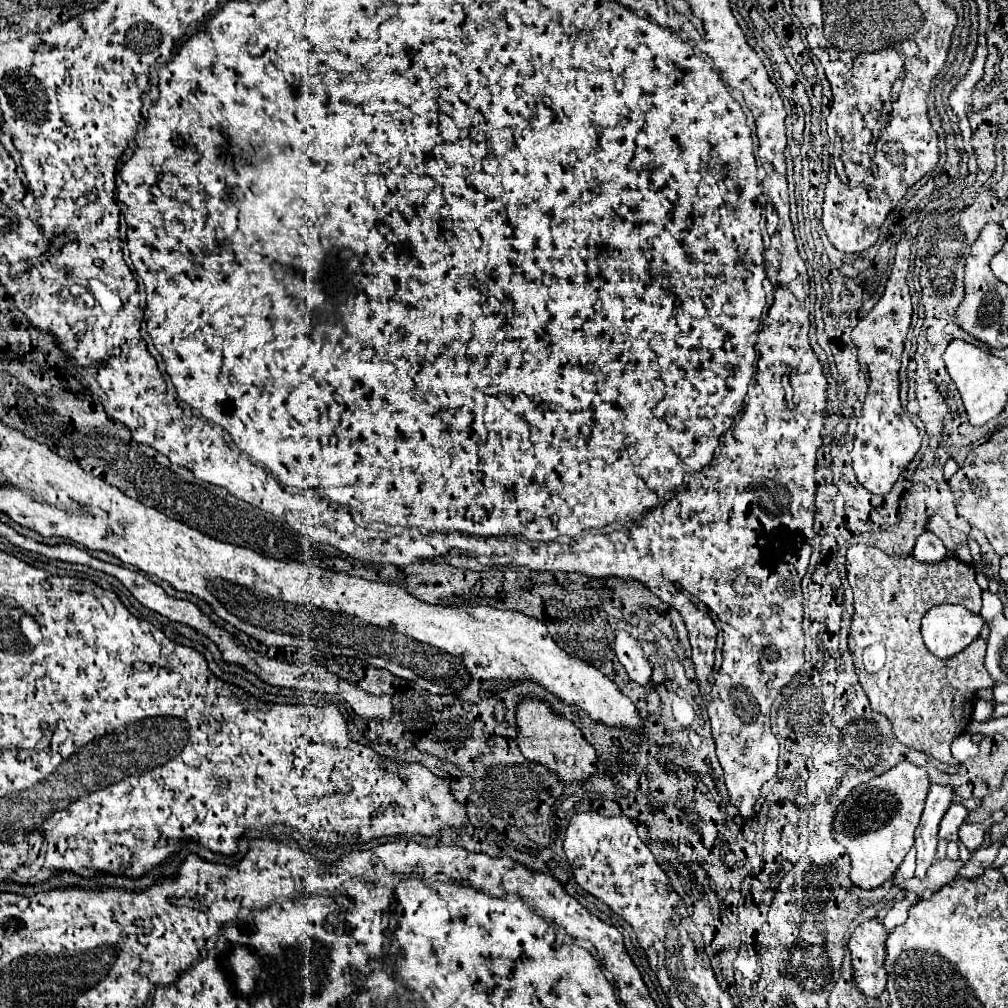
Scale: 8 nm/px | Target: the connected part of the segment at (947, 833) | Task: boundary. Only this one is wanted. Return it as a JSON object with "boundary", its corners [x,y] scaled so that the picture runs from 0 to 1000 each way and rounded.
{"boundary":[[[943,798],[943,802],[938,806],[934,819],[932,819],[932,831],[939,835],[951,835],[951,819],[959,812],[961,804],[955,798]]]}

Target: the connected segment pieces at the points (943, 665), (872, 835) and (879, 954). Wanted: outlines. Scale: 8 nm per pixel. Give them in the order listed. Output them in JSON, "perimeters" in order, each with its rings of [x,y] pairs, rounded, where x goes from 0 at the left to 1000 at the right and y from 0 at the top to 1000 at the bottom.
{"perimeters":[[[[850,540],[840,546],[840,575],[848,589],[848,609],[842,627],[842,645],[846,649],[852,679],[864,694],[864,702],[880,710],[886,720],[886,728],[894,738],[924,748],[932,756],[943,758],[945,752],[941,740],[953,726],[959,724],[965,712],[965,698],[969,694],[969,687],[973,683],[987,681],[975,661],[979,637],[965,635],[949,651],[934,655],[920,645],[912,621],[918,607],[930,599],[952,599],[965,608],[972,607],[974,585],[967,577],[967,563],[949,554],[939,554],[932,560],[918,560],[908,556],[906,552],[880,552],[868,542]]],[[[892,756],[878,768],[850,780],[844,790],[830,802],[826,831],[836,837],[844,851],[844,875],[858,883],[874,879],[882,873],[898,847],[906,839],[906,827],[924,782],[920,764],[904,756]]],[[[870,913],[856,915],[842,933],[848,974],[860,988],[872,988],[878,982],[878,933],[880,923]]]]}

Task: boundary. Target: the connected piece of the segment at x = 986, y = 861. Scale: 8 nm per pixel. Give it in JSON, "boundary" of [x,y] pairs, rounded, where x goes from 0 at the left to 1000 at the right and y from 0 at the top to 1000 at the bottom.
{"boundary":[[[989,833],[989,837],[983,837],[983,839],[979,839],[979,841],[971,841],[969,845],[965,845],[963,853],[965,853],[965,855],[973,855],[973,857],[979,861],[979,859],[983,859],[985,853],[989,851],[989,845],[993,843],[993,839],[995,839],[995,833]]]}

